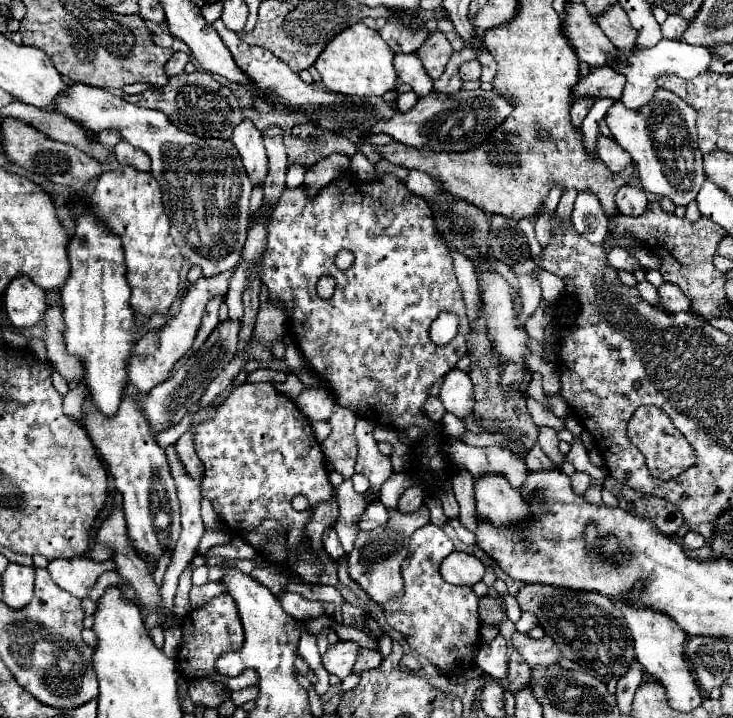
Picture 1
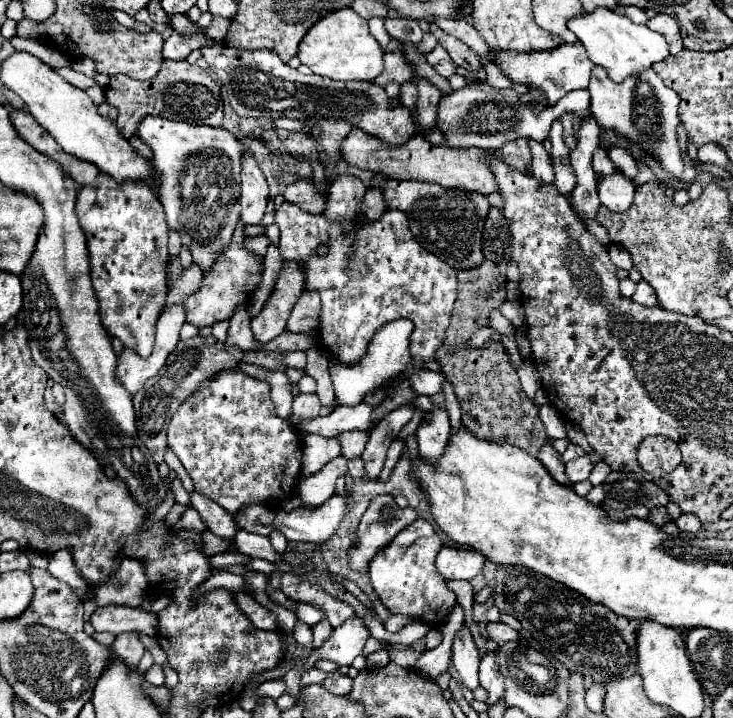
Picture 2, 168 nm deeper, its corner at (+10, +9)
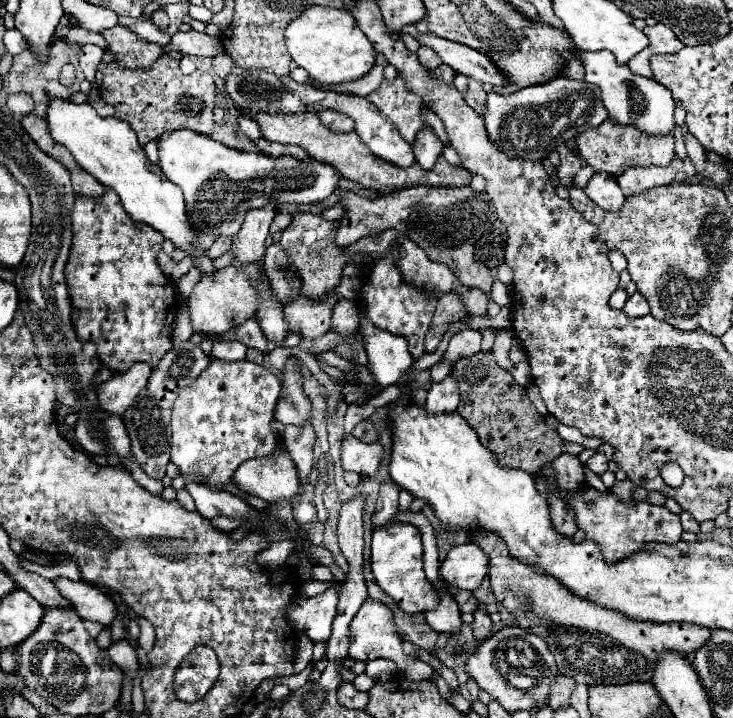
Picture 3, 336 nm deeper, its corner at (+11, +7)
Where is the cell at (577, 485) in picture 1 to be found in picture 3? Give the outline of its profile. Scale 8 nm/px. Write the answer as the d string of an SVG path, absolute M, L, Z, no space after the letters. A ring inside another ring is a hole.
M594 454L588 462L586 462L586 468L590 468L594 474L602 476L606 470L608 470L608 458L604 454Z

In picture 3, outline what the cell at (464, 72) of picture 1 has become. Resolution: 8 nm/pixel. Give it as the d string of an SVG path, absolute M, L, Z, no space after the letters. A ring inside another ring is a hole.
M420 46L416 54L418 54L420 62L422 62L426 68L430 68L430 70L434 70L434 68L438 68L438 66L442 64L440 56L436 56L436 52L432 52L432 48L428 48L428 46Z

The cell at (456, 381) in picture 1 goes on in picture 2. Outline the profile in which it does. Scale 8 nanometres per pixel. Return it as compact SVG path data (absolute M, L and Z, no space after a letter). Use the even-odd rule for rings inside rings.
M397 320L397 322L385 324L381 330L377 330L377 334L371 338L369 350L365 352L365 358L361 358L361 362L355 362L353 366L341 366L341 362L333 362L333 358L329 358L329 374L331 374L333 390L335 390L339 404L357 406L367 392L385 386L385 382L391 382L393 378L405 378L411 384L411 390L415 392L415 396L439 394L445 376L441 372L433 372L433 370L417 370L411 364L411 354L409 354L411 332L413 332L413 324L409 320Z

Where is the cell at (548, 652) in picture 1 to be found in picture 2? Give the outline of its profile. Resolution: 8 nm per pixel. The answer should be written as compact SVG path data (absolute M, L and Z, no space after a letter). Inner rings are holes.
M487 622L487 624L485 624L485 630L487 630L487 636L489 636L493 642L497 642L497 646L503 646L503 644L519 638L517 630L513 630L511 626L507 626L507 624L503 624L503 622Z

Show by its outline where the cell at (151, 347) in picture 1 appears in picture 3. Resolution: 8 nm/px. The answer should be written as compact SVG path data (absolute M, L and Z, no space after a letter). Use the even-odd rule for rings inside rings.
M136 362L126 372L112 376L108 382L98 386L100 408L112 414L124 414L134 402L138 392L146 386L146 380L152 374L152 366L146 362Z

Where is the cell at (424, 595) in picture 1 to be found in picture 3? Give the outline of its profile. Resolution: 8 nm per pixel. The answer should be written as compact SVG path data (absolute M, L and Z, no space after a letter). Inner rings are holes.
M398 522L384 530L374 530L372 556L370 556L374 580L406 614L428 612L428 610L438 608L440 604L440 596L436 594L436 588L430 584L430 580L424 574L422 554L424 554L422 538L416 526Z

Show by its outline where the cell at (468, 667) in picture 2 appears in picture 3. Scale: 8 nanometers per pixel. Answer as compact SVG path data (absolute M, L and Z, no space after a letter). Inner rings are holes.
M440 592L442 596L442 602L440 602L440 608L432 610L426 614L426 622L436 630L436 632L444 632L444 634L450 634L454 638L458 638L460 634L460 626L462 626L462 620L460 620L460 608L456 604L456 600L444 592Z

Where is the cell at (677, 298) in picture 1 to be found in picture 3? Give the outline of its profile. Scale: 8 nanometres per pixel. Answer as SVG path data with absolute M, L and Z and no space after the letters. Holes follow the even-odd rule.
M634 292L622 310L628 312L628 316L644 316L650 312L650 306L648 306L648 300L640 292Z

